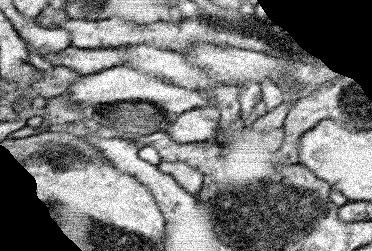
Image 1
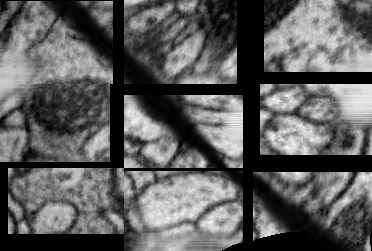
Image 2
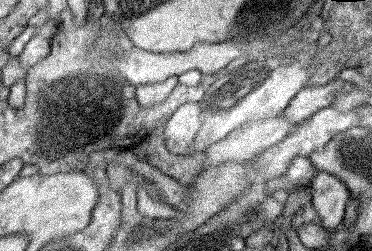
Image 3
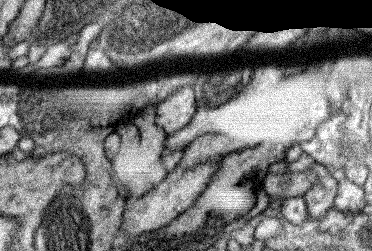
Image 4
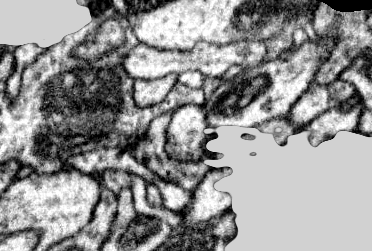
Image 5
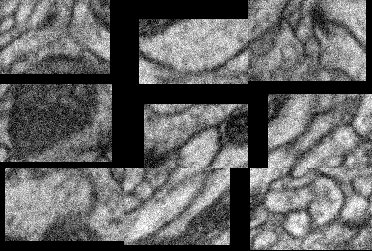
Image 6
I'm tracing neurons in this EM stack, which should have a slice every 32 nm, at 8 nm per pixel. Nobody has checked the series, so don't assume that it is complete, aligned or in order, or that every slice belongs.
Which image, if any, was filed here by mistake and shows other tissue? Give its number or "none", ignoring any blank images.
2

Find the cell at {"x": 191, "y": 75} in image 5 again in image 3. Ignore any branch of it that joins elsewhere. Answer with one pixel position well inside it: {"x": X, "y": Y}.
{"x": 191, "y": 78}

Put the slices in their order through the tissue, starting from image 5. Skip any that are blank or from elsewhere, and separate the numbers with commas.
5, 3, 1, 6, 4

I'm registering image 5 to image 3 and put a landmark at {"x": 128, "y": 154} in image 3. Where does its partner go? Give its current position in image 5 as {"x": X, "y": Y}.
{"x": 125, "y": 155}

